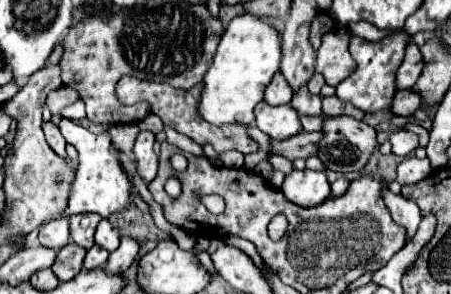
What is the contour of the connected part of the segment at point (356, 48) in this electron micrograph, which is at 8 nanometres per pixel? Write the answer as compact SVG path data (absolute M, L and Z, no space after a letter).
M396 32L388 38L384 38L382 42L366 42L358 36L352 36L350 40L350 54L356 60L356 70L342 80L336 86L336 96L344 102L352 102L354 106L358 106L364 112L376 112L376 110L388 110L388 106L392 104L394 98L394 80L396 80L396 70L404 60L404 50L406 50L406 34L404 32Z

